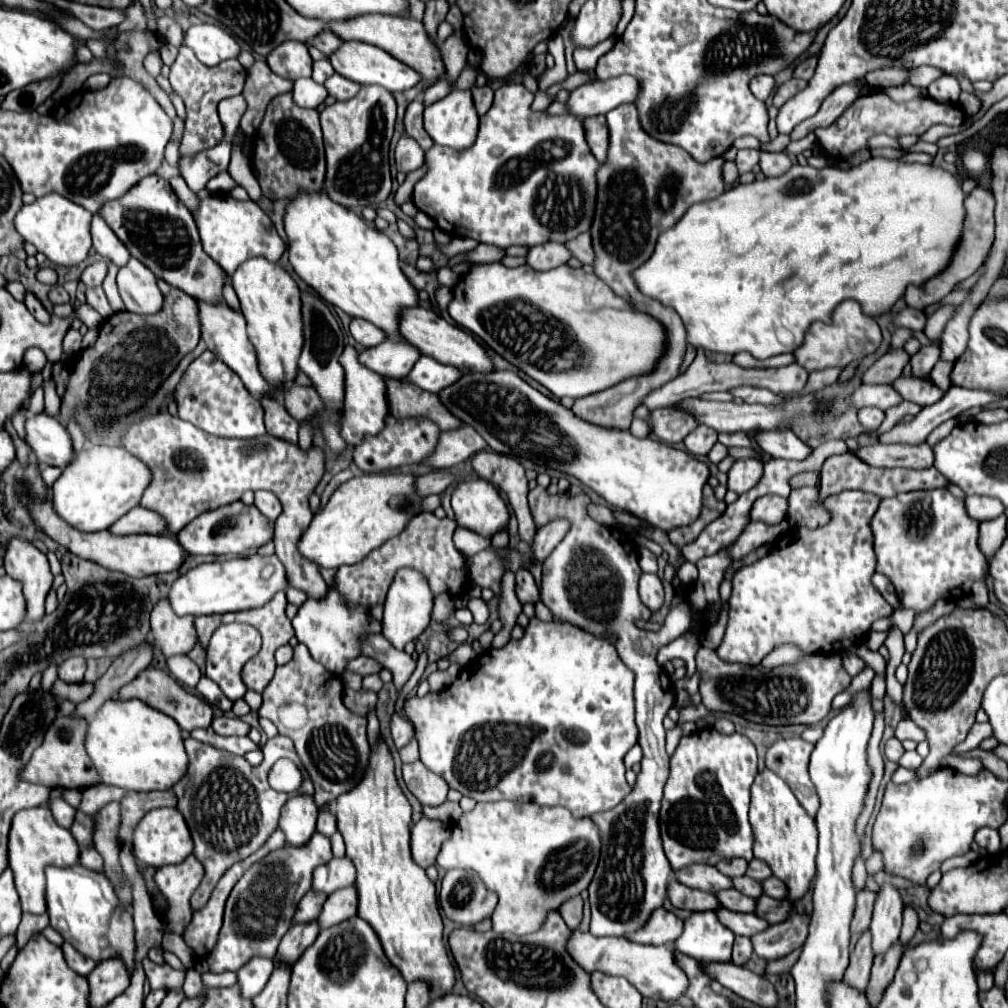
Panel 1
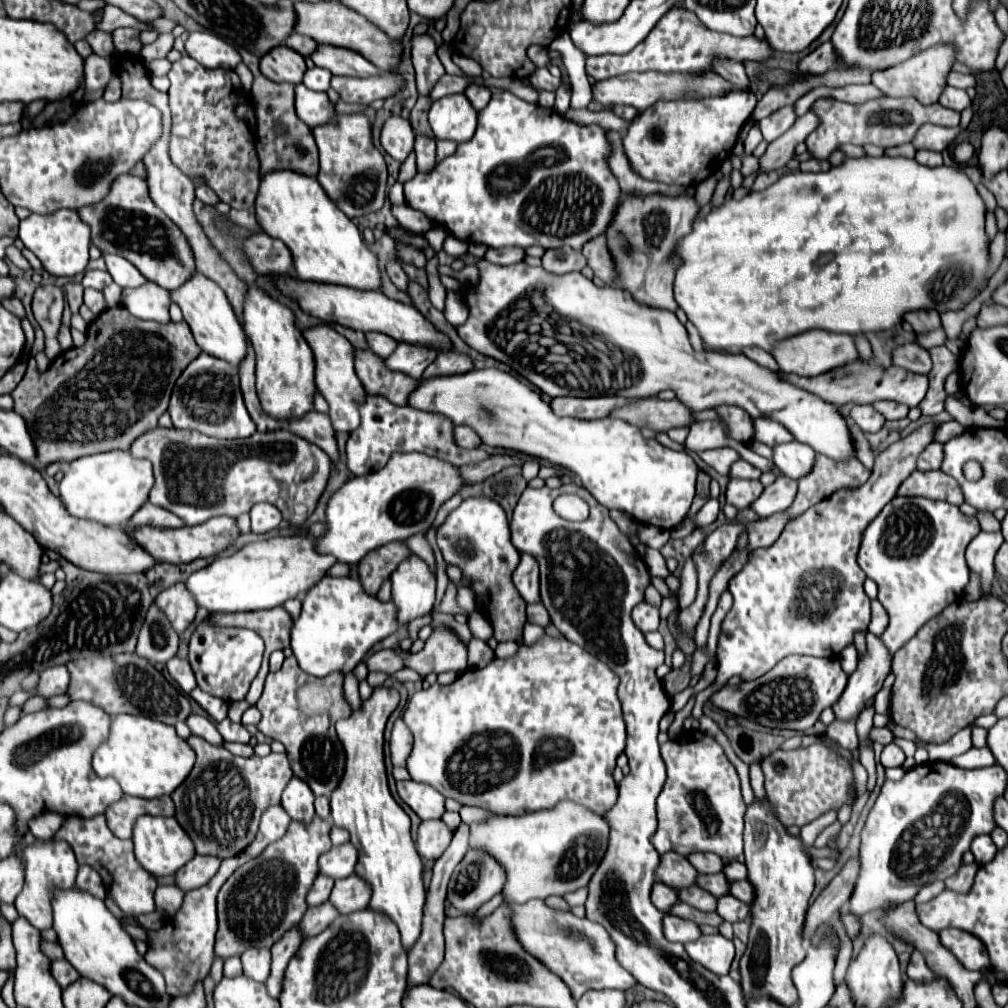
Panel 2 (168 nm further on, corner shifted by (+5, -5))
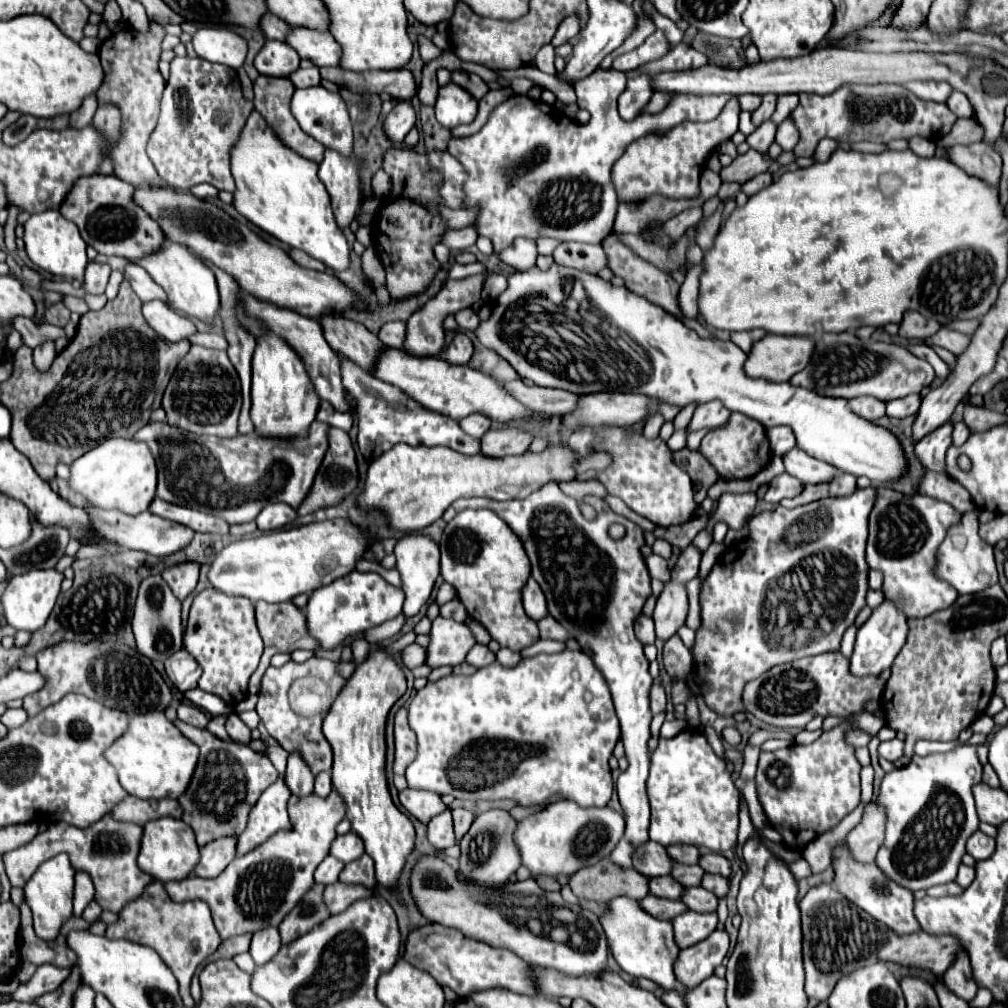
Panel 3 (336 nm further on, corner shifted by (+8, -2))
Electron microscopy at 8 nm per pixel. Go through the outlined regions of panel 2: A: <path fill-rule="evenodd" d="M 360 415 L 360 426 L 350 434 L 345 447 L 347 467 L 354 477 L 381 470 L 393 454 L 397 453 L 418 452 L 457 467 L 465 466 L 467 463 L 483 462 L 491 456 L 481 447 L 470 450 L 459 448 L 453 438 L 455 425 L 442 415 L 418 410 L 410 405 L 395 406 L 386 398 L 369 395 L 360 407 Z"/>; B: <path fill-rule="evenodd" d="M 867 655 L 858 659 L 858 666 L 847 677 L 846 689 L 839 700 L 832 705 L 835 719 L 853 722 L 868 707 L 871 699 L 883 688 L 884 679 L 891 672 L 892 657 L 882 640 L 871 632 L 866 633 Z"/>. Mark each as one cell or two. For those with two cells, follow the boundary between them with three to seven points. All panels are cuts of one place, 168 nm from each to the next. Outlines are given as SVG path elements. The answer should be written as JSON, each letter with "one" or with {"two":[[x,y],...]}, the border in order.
{"A":"one","B":"one"}

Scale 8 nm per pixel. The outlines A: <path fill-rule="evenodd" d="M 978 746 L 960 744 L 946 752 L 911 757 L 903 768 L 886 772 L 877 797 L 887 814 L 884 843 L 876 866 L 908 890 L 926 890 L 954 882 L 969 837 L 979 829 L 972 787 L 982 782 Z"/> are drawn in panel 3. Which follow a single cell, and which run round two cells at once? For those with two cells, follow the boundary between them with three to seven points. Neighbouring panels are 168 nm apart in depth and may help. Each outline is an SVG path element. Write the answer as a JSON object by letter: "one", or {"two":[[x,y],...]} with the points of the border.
{"A":"one"}

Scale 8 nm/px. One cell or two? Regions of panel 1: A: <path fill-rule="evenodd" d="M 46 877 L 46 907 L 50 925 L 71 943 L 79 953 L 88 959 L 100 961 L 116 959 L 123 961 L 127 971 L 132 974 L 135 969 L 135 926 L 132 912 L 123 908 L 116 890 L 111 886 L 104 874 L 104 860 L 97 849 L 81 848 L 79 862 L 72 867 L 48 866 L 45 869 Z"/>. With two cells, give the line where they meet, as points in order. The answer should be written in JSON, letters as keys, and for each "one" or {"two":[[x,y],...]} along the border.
{"A":{"two":[[79,863],[91,870],[103,872]]}}

